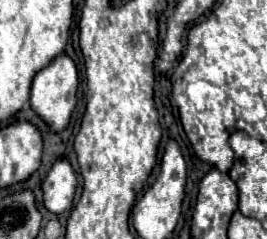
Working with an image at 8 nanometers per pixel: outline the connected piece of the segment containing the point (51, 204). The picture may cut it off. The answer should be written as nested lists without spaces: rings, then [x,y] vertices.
[[[58,160],[42,182],[44,206],[52,214],[62,214],[72,208],[76,194],[76,174],[68,160]]]

